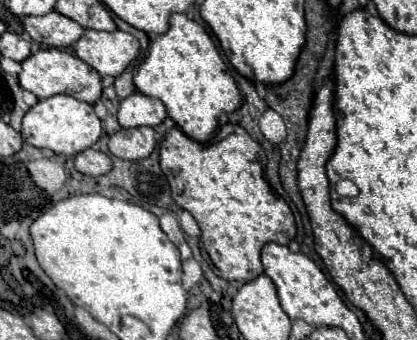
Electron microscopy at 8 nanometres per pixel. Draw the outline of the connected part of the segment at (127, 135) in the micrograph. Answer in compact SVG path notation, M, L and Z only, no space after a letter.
M134 127L134 129L120 129L118 133L114 133L110 137L110 153L120 157L120 159L144 159L148 157L154 147L156 147L156 139L154 139L154 129L152 127Z

